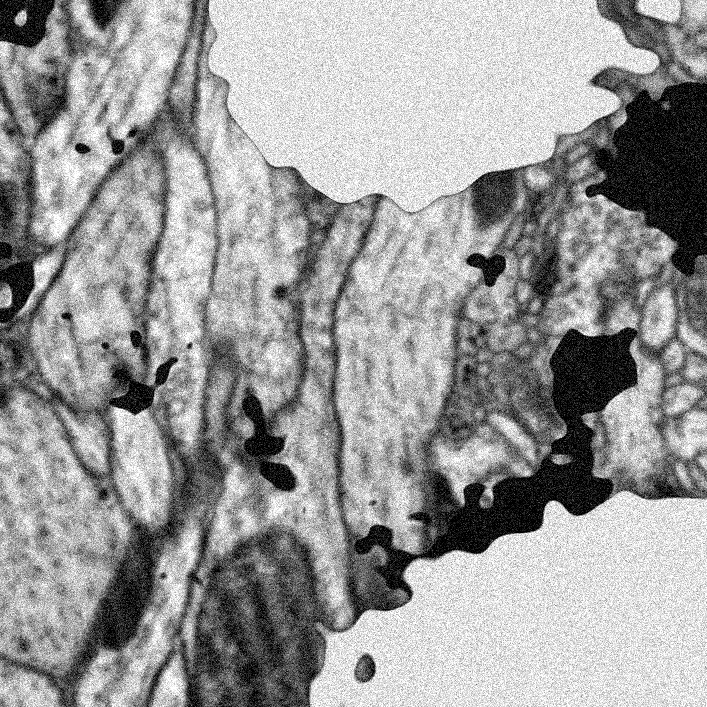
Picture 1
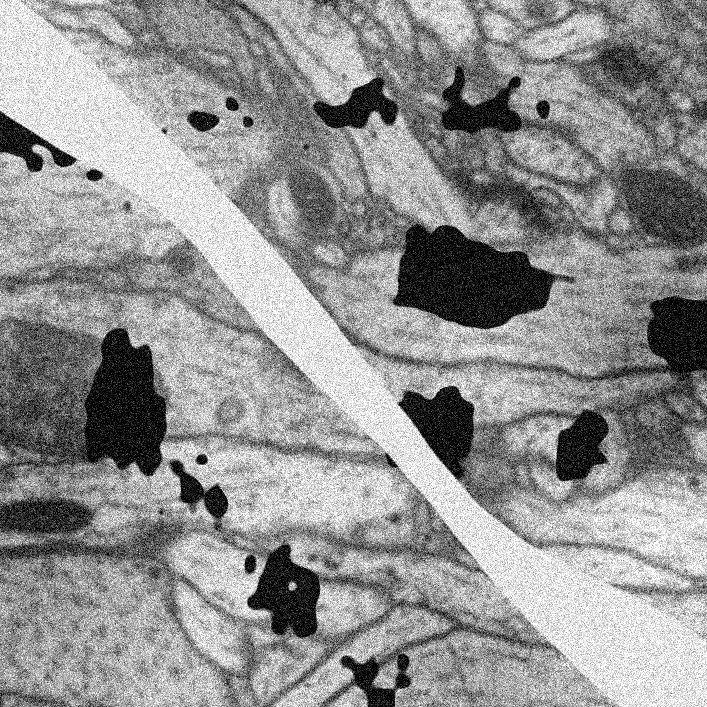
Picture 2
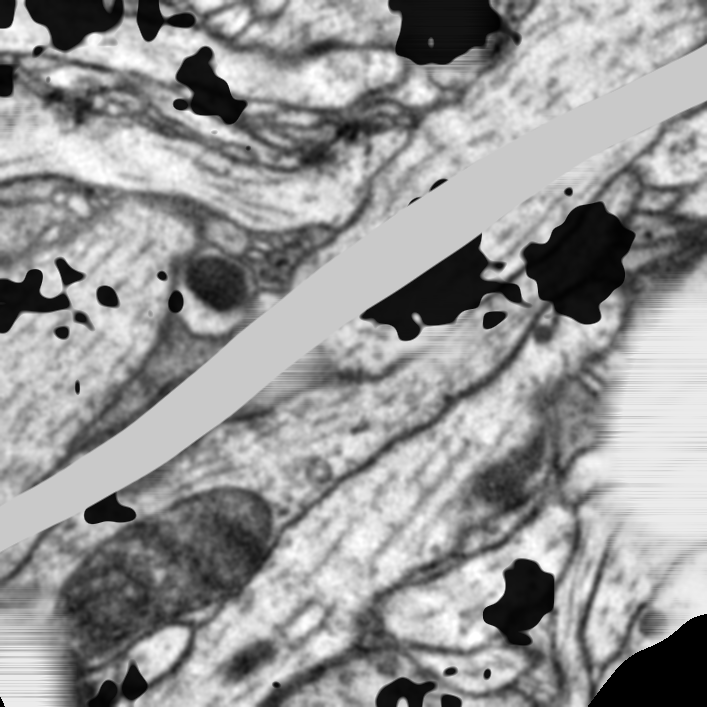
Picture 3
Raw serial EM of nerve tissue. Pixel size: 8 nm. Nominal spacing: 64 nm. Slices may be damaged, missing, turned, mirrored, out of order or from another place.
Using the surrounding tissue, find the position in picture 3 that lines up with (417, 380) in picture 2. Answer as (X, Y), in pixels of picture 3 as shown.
(430, 370)

